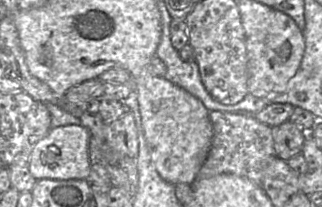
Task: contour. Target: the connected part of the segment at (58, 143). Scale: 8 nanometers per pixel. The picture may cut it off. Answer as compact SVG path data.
M80 125L51 128L35 144L30 154L27 168L37 181L41 179L86 179L90 172L87 130Z

